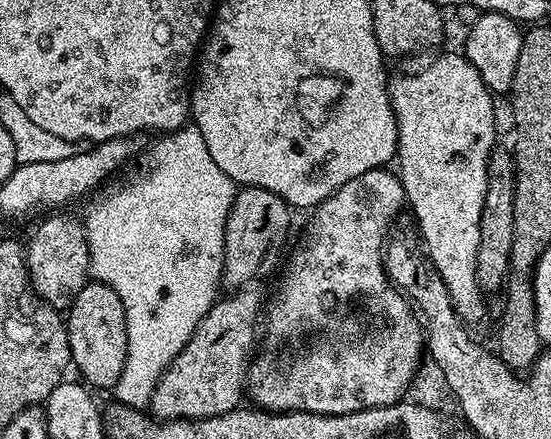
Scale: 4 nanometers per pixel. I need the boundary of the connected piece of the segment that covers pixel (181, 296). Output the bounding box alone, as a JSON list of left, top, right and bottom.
[84,123,238,408]

